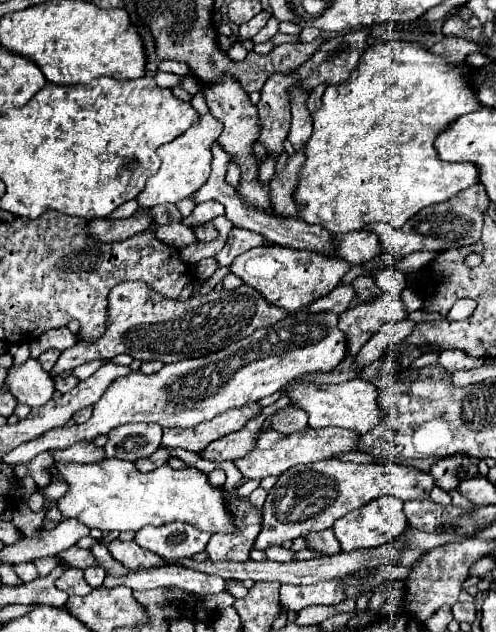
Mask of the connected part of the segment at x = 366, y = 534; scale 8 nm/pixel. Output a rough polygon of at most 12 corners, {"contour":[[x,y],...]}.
{"contour":[[382,496],[334,524],[342,550],[376,548],[408,528],[402,500]]}

